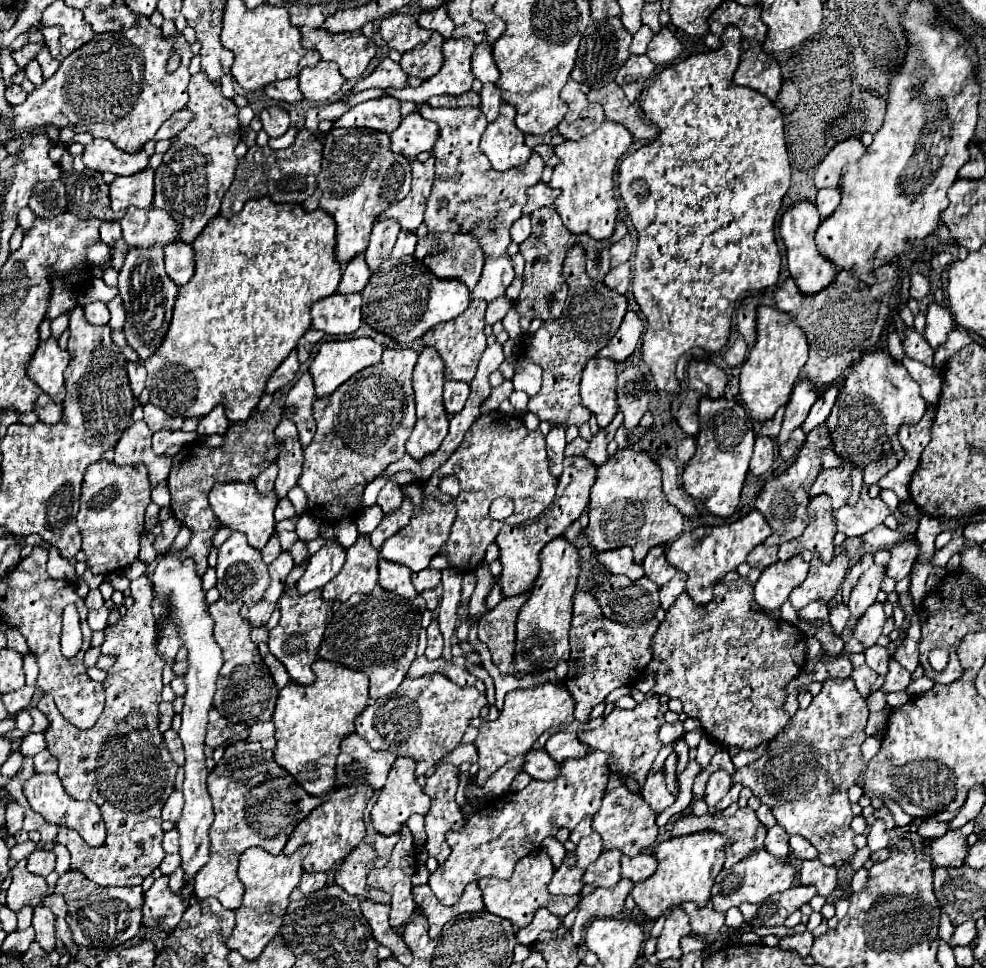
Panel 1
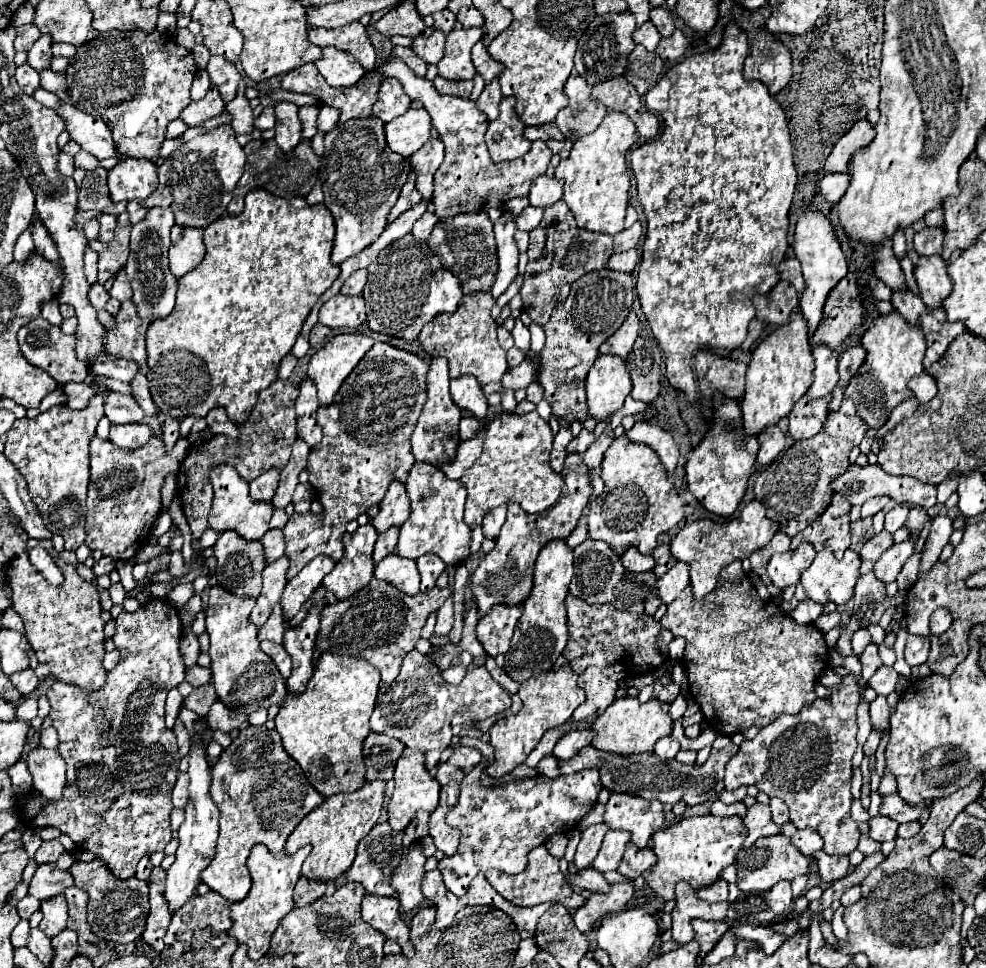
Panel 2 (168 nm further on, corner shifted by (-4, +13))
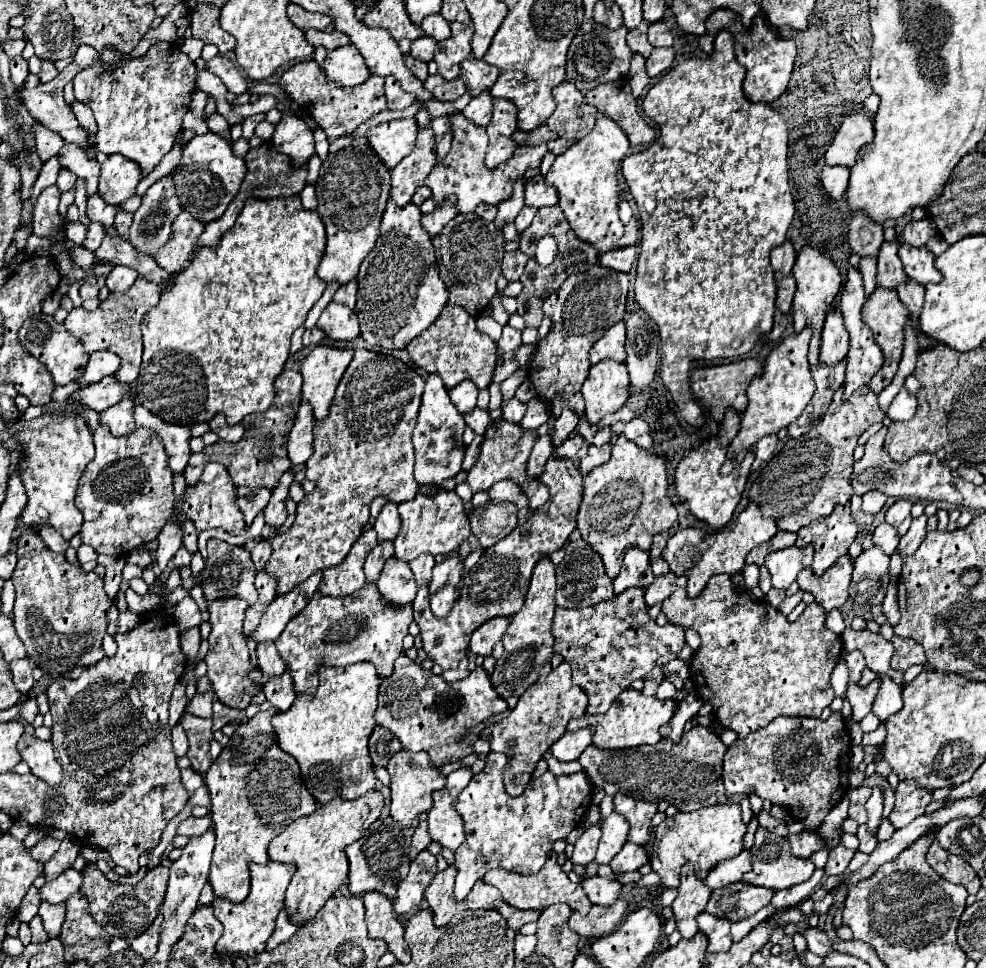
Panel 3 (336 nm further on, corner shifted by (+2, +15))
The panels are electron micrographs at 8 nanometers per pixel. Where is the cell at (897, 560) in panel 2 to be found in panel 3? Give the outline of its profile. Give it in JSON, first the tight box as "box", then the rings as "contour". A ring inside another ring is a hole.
{"box":[899,514,927,558],"contour":[[[921,514],[919,518],[913,520],[911,528],[907,530],[907,534],[901,538],[899,542],[899,550],[901,550],[901,556],[907,558],[911,556],[913,552],[917,552],[917,548],[921,546],[921,542],[925,540],[925,528],[927,528],[927,516]]]}

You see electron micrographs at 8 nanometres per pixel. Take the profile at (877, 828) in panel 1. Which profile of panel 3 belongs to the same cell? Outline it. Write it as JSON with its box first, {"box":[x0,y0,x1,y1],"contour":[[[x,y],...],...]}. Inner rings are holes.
{"box":[857,824,877,854],"contour":[[[863,824],[857,830],[857,838],[859,838],[859,850],[865,854],[871,854],[873,848],[877,846],[877,840],[867,832],[867,826],[863,826]]]}

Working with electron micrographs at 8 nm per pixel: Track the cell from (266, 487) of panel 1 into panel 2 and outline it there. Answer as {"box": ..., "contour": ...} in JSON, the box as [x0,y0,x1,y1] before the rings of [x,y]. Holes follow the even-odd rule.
{"box":[251,468,279,502],"contour":[[[271,468],[271,470],[263,472],[259,478],[255,478],[251,482],[251,498],[255,502],[259,502],[259,500],[271,500],[273,494],[275,494],[277,482],[279,482],[279,470],[277,468]]]}

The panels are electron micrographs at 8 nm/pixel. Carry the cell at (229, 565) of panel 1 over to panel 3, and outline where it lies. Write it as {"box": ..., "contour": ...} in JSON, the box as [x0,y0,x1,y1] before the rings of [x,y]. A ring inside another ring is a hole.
{"box":[201,538,257,604],"contour":[[[211,538],[207,542],[207,562],[205,562],[205,570],[201,574],[201,588],[205,592],[207,600],[219,600],[219,598],[245,598],[249,604],[257,602],[257,590],[255,590],[255,574],[257,570],[253,568],[249,550],[239,548],[239,546],[229,546],[223,540]]]}

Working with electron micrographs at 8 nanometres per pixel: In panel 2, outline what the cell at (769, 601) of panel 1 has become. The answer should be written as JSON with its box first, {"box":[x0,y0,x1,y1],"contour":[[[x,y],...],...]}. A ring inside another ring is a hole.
{"box":[767,544,815,588],"contour":[[[801,544],[795,550],[775,554],[767,564],[767,576],[777,588],[787,588],[797,584],[803,570],[807,570],[815,558],[815,548],[811,544]]]}

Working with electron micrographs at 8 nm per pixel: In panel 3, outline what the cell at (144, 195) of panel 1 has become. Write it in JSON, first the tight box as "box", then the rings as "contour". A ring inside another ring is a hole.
{"box":[99,154,141,206],"contour":[[[121,154],[109,156],[101,164],[101,176],[99,176],[99,196],[113,204],[119,206],[127,198],[135,196],[135,186],[141,180],[141,170],[133,160],[127,160]]]}

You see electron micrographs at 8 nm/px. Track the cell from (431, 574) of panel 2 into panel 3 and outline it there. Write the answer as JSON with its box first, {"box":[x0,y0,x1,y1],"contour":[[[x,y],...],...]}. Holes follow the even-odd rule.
{"box":[409,458,583,670],"contour":[[[551,458],[549,464],[545,464],[545,472],[541,472],[541,476],[537,478],[551,492],[551,498],[541,508],[537,508],[537,512],[529,512],[529,502],[525,500],[525,492],[521,492],[521,488],[517,488],[517,484],[513,484],[511,480],[497,482],[493,484],[493,488],[489,488],[491,500],[515,502],[515,506],[519,508],[519,528],[517,532],[501,540],[497,546],[487,548],[481,560],[469,570],[465,578],[465,586],[461,590],[461,598],[455,602],[453,610],[449,612],[449,618],[437,620],[437,616],[433,616],[430,608],[429,584],[432,569],[436,564],[435,557],[430,554],[421,554],[413,562],[409,562],[409,568],[413,570],[417,580],[417,596],[413,600],[413,610],[415,610],[415,622],[419,624],[421,636],[423,636],[423,650],[435,664],[439,664],[445,670],[457,668],[461,658],[467,656],[469,638],[483,622],[495,616],[511,618],[521,610],[529,588],[533,566],[541,558],[551,556],[555,550],[561,550],[567,538],[571,536],[571,532],[575,530],[575,516],[581,504],[583,486],[581,486],[581,474],[573,464],[573,460]]]}

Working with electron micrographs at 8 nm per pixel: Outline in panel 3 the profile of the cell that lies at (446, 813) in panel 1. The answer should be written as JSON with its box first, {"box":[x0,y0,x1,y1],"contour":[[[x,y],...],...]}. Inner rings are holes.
{"box":[429,768,473,850],"contour":[[[459,768],[447,776],[447,784],[443,790],[433,792],[433,808],[429,810],[429,834],[435,842],[443,848],[457,850],[465,840],[463,820],[455,810],[459,792],[469,784],[473,778],[471,768]]]}

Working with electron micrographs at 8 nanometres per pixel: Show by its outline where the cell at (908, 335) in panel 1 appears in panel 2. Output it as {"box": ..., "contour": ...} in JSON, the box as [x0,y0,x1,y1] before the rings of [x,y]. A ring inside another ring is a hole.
{"box":[891,288,927,328],"contour":[[[907,288],[905,290],[897,290],[891,296],[891,304],[895,306],[895,310],[909,322],[909,326],[919,328],[919,318],[921,314],[927,310],[927,306],[923,304],[921,296],[911,294]]]}

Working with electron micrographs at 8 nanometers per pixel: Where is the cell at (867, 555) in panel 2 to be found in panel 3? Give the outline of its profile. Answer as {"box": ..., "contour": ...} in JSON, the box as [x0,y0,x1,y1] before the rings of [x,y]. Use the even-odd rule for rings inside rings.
{"box":[873,522,899,556],"contour":[[[881,522],[875,530],[873,530],[873,542],[877,546],[881,546],[881,550],[885,550],[889,556],[895,552],[897,544],[899,544],[899,534],[897,528],[893,528],[887,522]]]}

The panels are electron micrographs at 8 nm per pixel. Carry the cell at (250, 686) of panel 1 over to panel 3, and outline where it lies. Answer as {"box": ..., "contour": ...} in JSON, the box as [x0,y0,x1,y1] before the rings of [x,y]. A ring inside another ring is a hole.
{"box":[205,598,263,710],"contour":[[[221,598],[209,602],[209,614],[211,614],[211,636],[209,636],[209,654],[205,658],[207,662],[207,678],[213,684],[215,696],[231,708],[245,710],[253,696],[263,690],[263,674],[259,670],[251,668],[249,660],[249,648],[247,638],[243,634],[243,618],[249,604],[241,598]]]}

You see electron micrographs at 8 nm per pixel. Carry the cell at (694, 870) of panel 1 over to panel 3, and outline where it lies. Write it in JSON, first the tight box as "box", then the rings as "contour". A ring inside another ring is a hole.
{"box":[651,802,747,888],"contour":[[[735,802],[715,804],[699,808],[695,812],[677,812],[673,818],[665,818],[655,828],[651,868],[661,876],[663,888],[677,888],[683,864],[693,864],[703,878],[717,862],[731,860],[743,850],[743,836],[747,826],[741,822],[741,808]]]}

